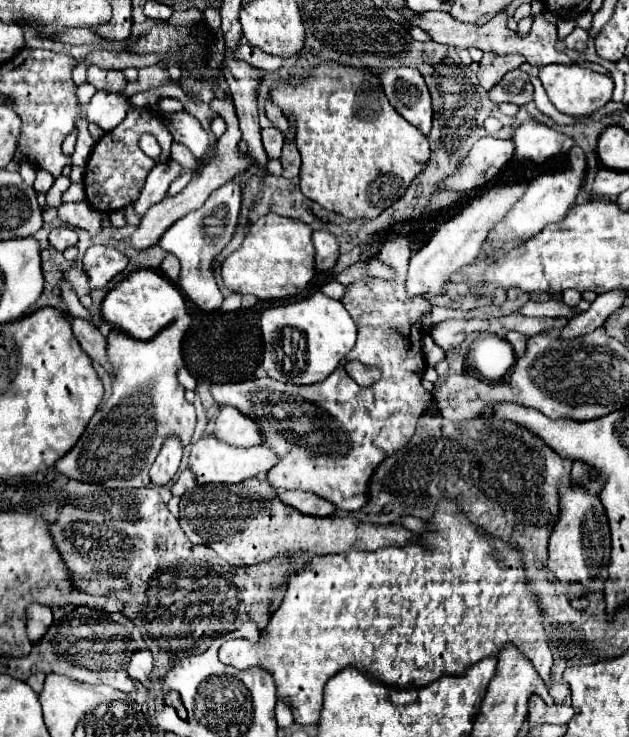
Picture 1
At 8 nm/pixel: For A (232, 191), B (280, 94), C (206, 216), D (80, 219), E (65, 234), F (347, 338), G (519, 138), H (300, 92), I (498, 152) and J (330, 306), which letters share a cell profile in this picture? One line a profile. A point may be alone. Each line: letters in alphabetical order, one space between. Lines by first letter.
A C
B H
D
E
F J
G
I

